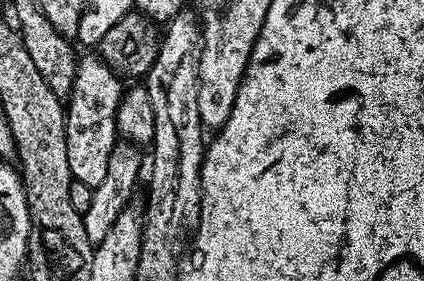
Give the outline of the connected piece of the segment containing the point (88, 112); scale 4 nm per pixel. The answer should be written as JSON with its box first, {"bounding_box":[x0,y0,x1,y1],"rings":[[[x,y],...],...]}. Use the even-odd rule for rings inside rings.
{"bounding_box":[65,53,123,187],"rings":[[[85,53],[77,61],[77,81],[75,90],[68,100],[65,113],[67,141],[67,163],[71,168],[73,180],[81,181],[88,187],[97,187],[104,180],[114,145],[119,134],[116,125],[116,113],[120,107],[123,94],[122,76],[117,75],[96,54]]]}

